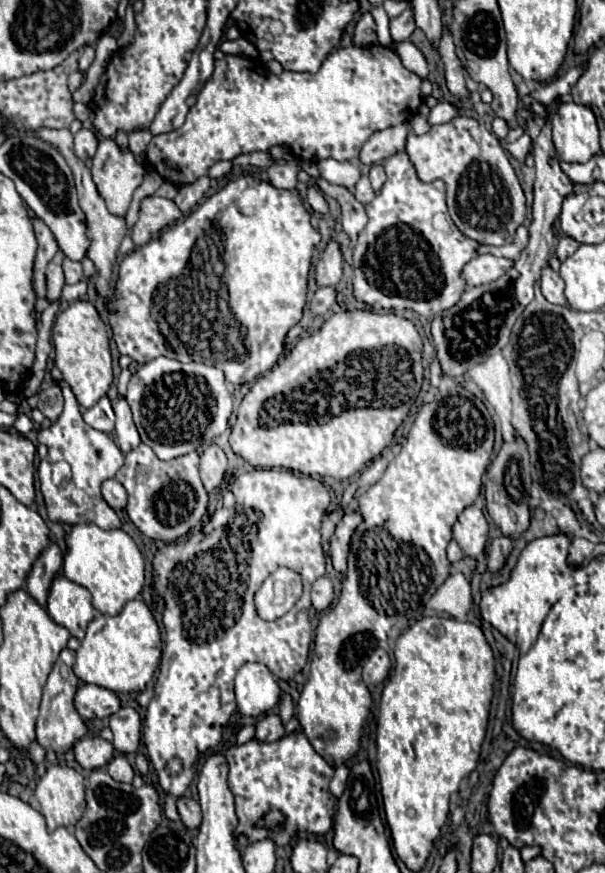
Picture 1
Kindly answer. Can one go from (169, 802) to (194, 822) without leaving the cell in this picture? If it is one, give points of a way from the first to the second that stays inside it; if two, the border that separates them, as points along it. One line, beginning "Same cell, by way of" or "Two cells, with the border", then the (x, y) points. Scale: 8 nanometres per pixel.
Two cells, with the border (177, 798), (178, 815), (180, 815), (179, 822)

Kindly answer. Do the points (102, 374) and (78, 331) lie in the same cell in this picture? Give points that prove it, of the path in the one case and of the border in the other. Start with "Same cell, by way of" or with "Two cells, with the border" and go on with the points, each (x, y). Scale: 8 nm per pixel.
Same cell, by way of (104, 371), (84, 353)

